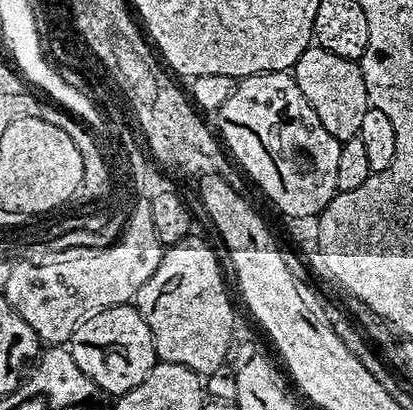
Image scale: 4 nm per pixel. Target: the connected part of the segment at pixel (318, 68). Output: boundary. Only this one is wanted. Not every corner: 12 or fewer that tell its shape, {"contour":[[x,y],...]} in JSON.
{"contour":[[309,46],[293,75],[321,126],[358,136],[369,101],[356,61]]}

